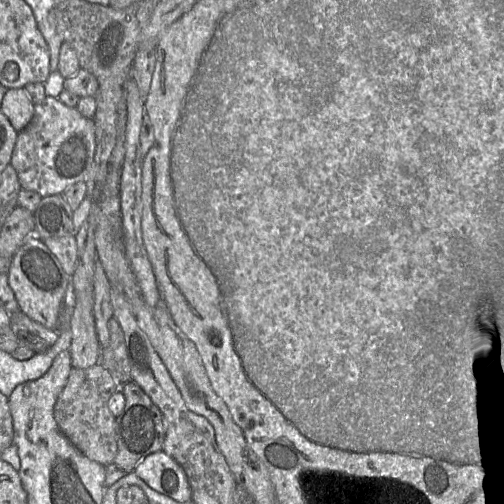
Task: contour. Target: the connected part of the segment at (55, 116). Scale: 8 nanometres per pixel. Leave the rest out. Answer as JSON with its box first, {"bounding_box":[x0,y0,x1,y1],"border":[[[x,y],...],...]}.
{"bounding_box":[10,96,95,198],"border":[[[46,96],[38,105],[29,124],[18,133],[10,164],[15,169],[20,186],[37,192],[42,198],[62,194],[68,187],[86,180],[90,174],[95,155],[94,119],[83,117],[77,108],[64,105],[58,98]]]}

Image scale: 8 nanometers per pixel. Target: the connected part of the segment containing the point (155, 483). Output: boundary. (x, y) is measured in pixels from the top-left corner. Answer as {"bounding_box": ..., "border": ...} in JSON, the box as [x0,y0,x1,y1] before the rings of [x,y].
{"bounding_box":[133,451,192,502],"border":[[[163,451],[152,453],[133,470],[150,488],[177,502],[192,500],[191,487],[183,468]]]}

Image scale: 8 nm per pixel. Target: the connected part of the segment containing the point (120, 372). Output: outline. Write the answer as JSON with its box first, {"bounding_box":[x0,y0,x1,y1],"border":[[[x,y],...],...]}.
{"bounding_box":[101,319,131,387],"border":[[[116,319],[108,321],[109,343],[101,348],[101,364],[122,387],[131,380],[130,364],[127,357],[123,331]]]}

